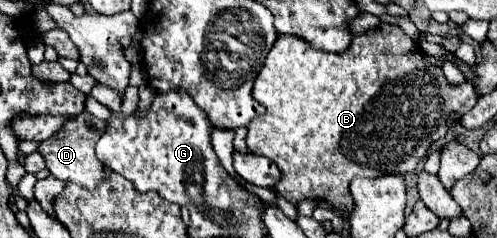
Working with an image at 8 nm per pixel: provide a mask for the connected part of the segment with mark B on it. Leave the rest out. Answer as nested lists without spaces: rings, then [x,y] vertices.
[[[384,22],[366,34],[354,36],[350,48],[340,54],[308,48],[296,36],[278,36],[254,80],[252,96],[266,108],[266,114],[248,124],[246,144],[250,152],[270,158],[288,178],[288,186],[276,186],[276,192],[292,204],[304,198],[320,198],[332,204],[332,208],[346,212],[355,206],[348,188],[352,178],[414,172],[418,162],[428,154],[430,144],[446,134],[450,126],[448,114],[458,112],[462,116],[478,100],[470,82],[450,86],[442,68],[424,64],[418,46],[402,28]]]

